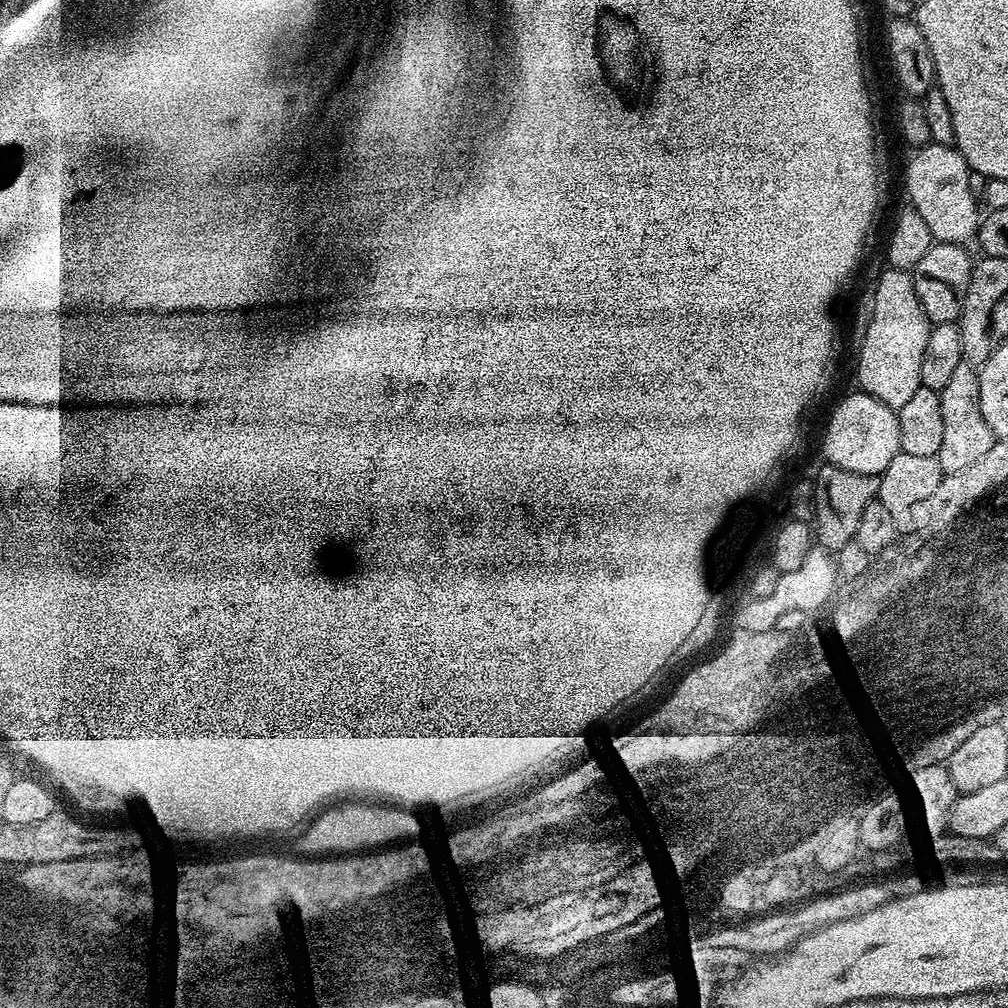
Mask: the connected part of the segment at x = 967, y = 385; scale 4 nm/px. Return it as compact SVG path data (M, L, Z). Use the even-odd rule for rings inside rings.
M965 362L954 370L954 374L940 393L942 402L942 450L938 450L936 459L940 462L940 468L945 476L958 474L965 466L971 466L978 462L989 452L993 442L993 434L990 426L986 426L986 418L982 418L982 406L980 405L980 378L977 369Z

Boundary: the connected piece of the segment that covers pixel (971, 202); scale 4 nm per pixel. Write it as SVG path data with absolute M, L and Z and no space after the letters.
M935 142L920 148L916 163L907 175L906 196L912 200L916 212L922 214L926 226L930 226L930 234L937 241L967 245L968 239L971 236L973 239L979 233L982 211L980 212L977 193L976 196L972 193L972 179L973 173L959 148Z

